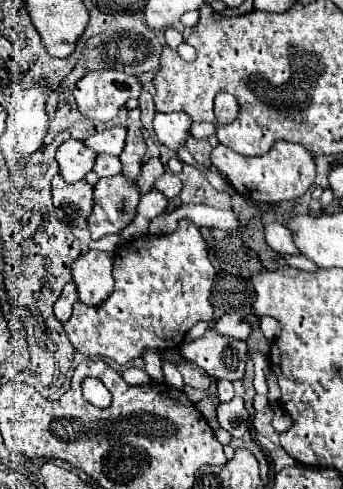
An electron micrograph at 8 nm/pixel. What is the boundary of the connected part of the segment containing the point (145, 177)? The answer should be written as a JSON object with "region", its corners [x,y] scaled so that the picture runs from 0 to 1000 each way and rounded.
{"region":[[[458,321],[434,325],[429,333],[417,333],[417,346],[411,346],[405,362],[399,362],[399,378],[411,382],[411,399],[429,399],[434,391],[446,391],[452,370],[458,370],[475,354],[481,354],[481,342],[475,342],[475,333],[469,333]]]}

